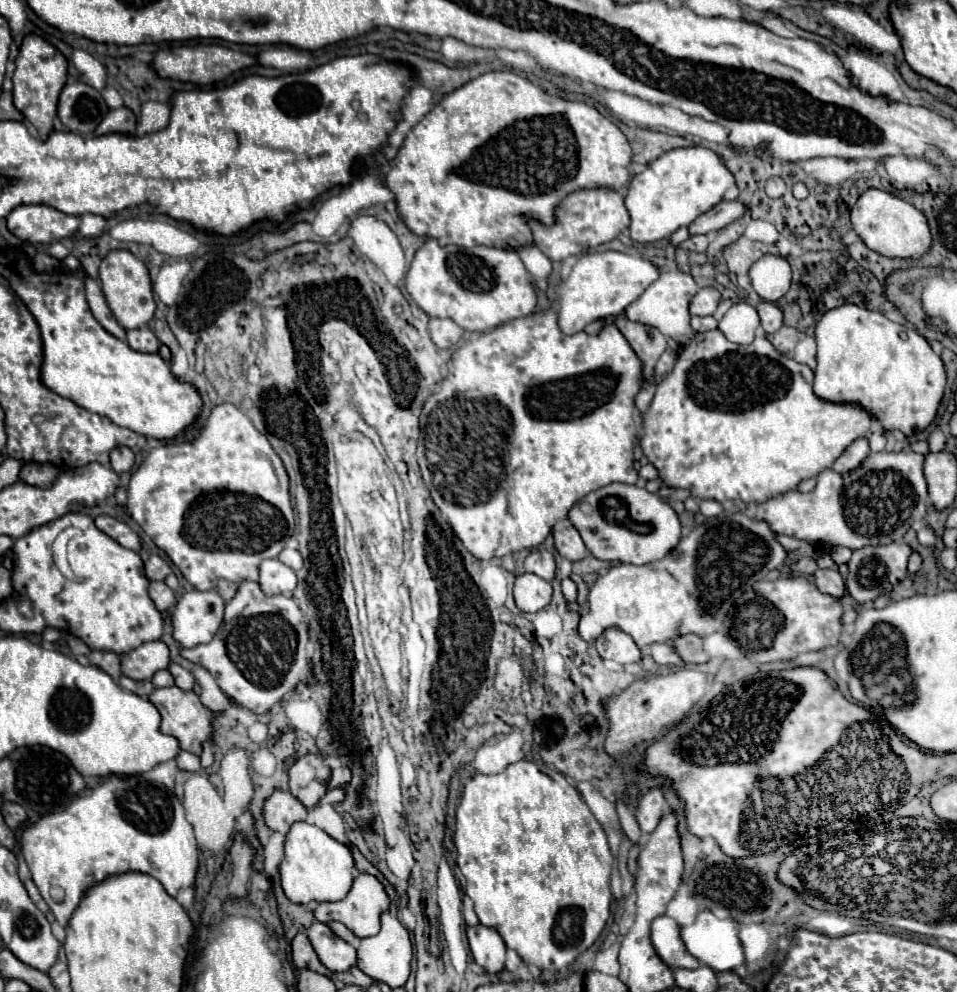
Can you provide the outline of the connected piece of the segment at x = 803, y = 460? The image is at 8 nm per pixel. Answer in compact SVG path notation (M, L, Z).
M714 329L714 331L706 331L706 333L696 333L696 337L686 347L680 349L678 361L676 361L676 367L672 369L672 373L658 385L654 401L652 401L652 405L646 411L644 421L642 421L642 449L648 455L648 459L656 465L656 469L660 471L660 477L670 487L690 489L692 497L696 497L696 499L716 499L716 501L732 499L732 501L752 503L752 501L762 501L762 499L770 499L774 495L782 495L786 491L792 491L792 489L796 489L796 485L800 481L816 477L820 471L832 467L832 463L842 455L842 451L852 441L868 435L872 423L874 423L874 417L862 405L830 403L830 401L816 397L812 391L812 385L794 367L794 361L784 357L782 353L778 353L774 349L774 345L764 335L758 335L750 345L738 345L738 343L728 341L718 329Z

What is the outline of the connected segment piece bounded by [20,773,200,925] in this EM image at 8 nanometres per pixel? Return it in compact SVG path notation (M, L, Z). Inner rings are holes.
M144 773L126 775L126 777L110 775L108 779L104 779L102 785L94 787L88 795L76 797L66 809L40 817L38 821L34 821L22 831L20 849L30 869L32 881L36 883L38 891L42 893L44 901L48 903L50 911L60 921L60 925L68 923L74 907L80 903L88 887L92 887L94 883L100 883L110 875L118 875L126 871L140 871L156 877L164 885L164 889L172 897L176 897L178 889L194 885L198 857L200 857L194 831L190 823L186 823L182 803L168 787L154 785L152 781L146 779ZM52 887L60 887L64 895L60 899L54 899L50 895Z

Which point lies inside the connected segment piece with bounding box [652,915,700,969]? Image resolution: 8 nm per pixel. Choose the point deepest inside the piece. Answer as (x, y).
(666, 937)

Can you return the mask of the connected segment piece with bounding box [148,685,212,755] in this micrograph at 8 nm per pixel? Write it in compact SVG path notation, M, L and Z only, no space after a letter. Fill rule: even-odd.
M174 685L166 689L154 689L148 699L162 715L162 731L176 737L180 743L180 749L200 755L202 741L212 737L212 727L210 727L210 711L200 703L198 695L194 691L182 691Z

